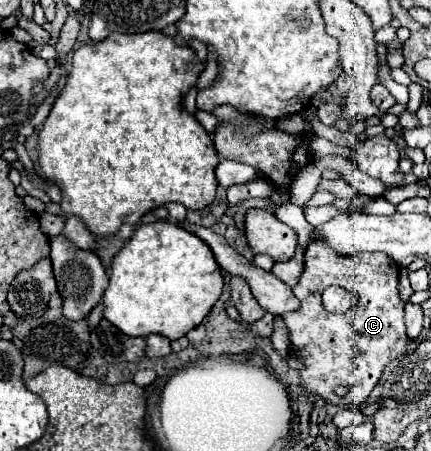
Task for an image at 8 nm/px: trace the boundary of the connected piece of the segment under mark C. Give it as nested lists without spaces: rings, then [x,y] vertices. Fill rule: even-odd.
[[[313,240],[305,250],[305,268],[299,278],[299,284],[293,288],[295,296],[301,300],[299,312],[283,314],[285,326],[289,330],[291,340],[291,354],[303,362],[303,368],[299,370],[299,386],[311,394],[321,396],[325,402],[335,406],[363,406],[371,394],[371,390],[377,386],[383,368],[393,360],[405,354],[407,350],[407,332],[403,324],[403,308],[405,302],[397,290],[399,282],[399,266],[393,260],[387,260],[381,252],[369,252],[363,256],[335,256],[327,244],[319,244]],[[327,286],[341,286],[349,290],[357,302],[343,314],[331,314],[321,304],[321,292]],[[335,386],[345,386],[349,394],[345,398],[337,398],[333,394]]]

